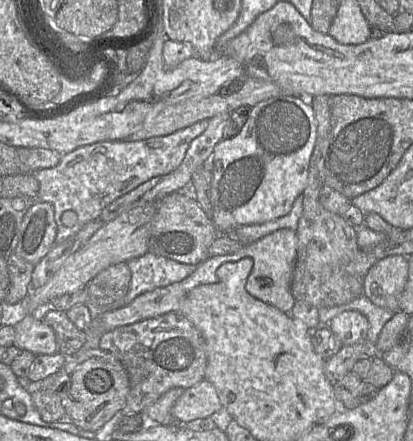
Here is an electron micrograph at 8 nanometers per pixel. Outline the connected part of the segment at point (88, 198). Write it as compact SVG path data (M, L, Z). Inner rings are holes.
M201 120L165 136L137 141L101 141L81 146L69 153L63 154L56 166L37 170L33 174L39 182L36 200L51 203L54 207L54 220L57 225L55 244L64 242L80 231L87 223L97 219L102 210L117 198L153 177L174 171L182 163L192 140L201 135L207 126L208 120ZM66 211L73 211L77 215L77 222L71 227L64 226L61 221L62 215Z

